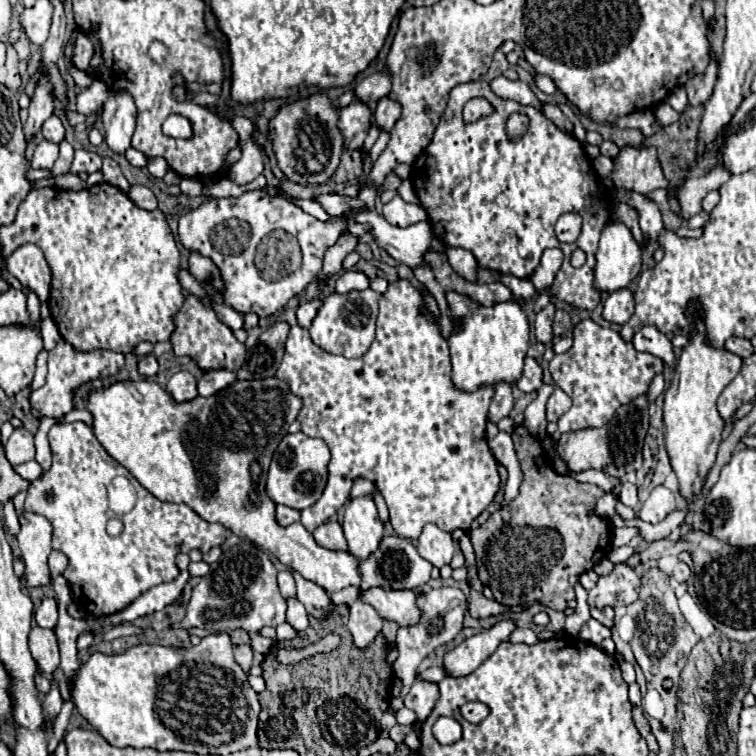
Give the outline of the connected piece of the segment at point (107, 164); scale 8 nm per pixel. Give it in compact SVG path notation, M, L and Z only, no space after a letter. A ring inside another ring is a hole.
M110 157L102 159L102 175L104 175L104 181L120 187L120 191L124 191L124 193L128 191L130 183L124 179L124 175L122 175L122 171L114 159L110 159Z

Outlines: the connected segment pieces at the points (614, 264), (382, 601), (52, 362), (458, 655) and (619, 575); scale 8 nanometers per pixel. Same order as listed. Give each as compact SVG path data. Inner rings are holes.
M608 221L600 235L600 249L596 253L596 289L618 291L624 289L638 273L642 251L630 229L620 221Z
M374 587L362 595L384 619L396 621L402 627L414 625L420 617L420 609L416 605L418 595L414 591L380 591Z
M58 341L58 345L50 351L48 357L48 375L46 383L32 391L30 395L31 407L48 415L48 417L60 417L62 413L68 413L72 409L72 393L78 385L96 379L96 377L108 377L110 373L116 373L124 365L124 355L116 351L96 349L96 351L78 351L68 341Z
M502 619L490 629L464 639L456 649L446 653L444 667L450 675L468 675L480 663L484 663L502 641L510 641L510 633L516 629L516 621Z
M616 563L612 573L600 577L598 583L588 591L590 607L616 607L630 605L640 595L640 575L628 563Z

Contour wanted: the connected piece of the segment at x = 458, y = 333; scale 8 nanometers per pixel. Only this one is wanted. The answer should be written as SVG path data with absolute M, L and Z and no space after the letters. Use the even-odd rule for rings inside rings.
M446 291L446 301L448 301L448 309L450 309L450 317L452 323L458 325L456 331L452 331L450 339L448 339L448 347L450 347L450 357L452 357L452 381L456 383L456 387L464 389L464 391L476 391L482 385L496 385L500 379L514 383L516 379L520 379L520 371L524 367L524 357L530 345L530 323L526 313L522 311L522 307L516 301L504 301L504 303L496 303L496 305L480 305L478 301L470 299L468 295L456 293L456 291Z

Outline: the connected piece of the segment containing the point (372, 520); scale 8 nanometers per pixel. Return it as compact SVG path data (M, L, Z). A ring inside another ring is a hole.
M354 497L346 503L342 527L348 541L348 551L360 559L370 555L384 537L382 521L370 497Z

